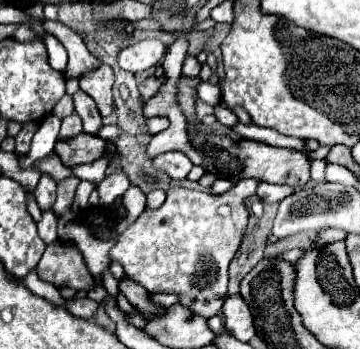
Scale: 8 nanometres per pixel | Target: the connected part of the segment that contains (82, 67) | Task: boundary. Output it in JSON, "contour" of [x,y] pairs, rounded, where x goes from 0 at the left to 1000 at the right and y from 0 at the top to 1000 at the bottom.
{"contour":[[[128,57],[128,63],[122,63],[122,80],[128,80],[139,97],[150,97],[150,103],[178,126],[178,138],[183,138],[189,155],[194,155],[189,195],[183,195],[183,206],[178,206],[178,218],[183,218],[189,229],[222,223],[222,218],[233,218],[233,212],[261,206],[267,195],[278,195],[283,178],[278,178],[272,166],[261,166],[261,160],[239,143],[228,109],[222,109],[206,86],[194,86],[189,74],[178,74],[172,63],[156,57]]]}

